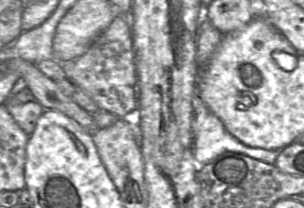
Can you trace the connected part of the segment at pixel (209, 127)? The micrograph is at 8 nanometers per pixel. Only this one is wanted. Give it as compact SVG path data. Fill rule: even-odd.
M198 94L192 101L192 138L196 171L224 152L243 154L273 165L279 154L277 150L253 148L241 143L225 129Z

